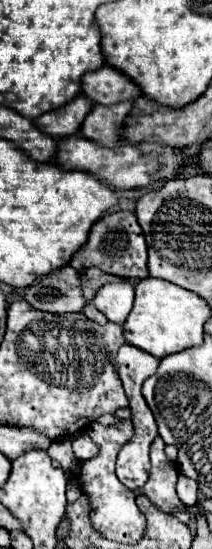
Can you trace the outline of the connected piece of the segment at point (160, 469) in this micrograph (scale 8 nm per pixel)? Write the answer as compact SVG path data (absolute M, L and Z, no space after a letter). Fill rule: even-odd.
M156 436L150 446L150 460L152 460L150 478L144 484L144 488L138 490L138 494L146 494L150 502L156 504L164 512L172 512L178 506L184 508L176 496L178 468L166 458L164 442L160 440L160 436Z

